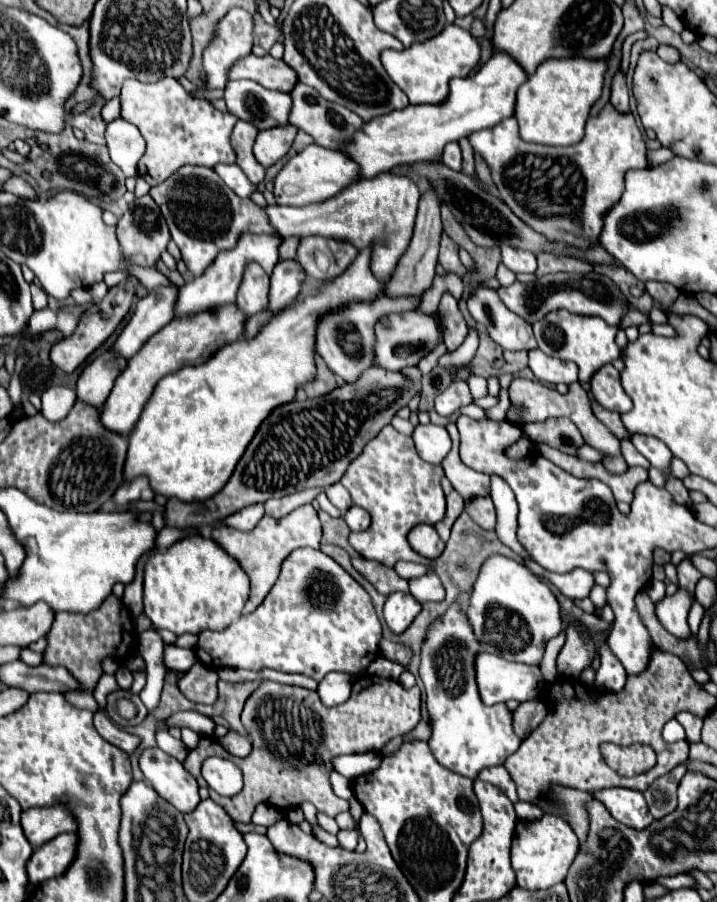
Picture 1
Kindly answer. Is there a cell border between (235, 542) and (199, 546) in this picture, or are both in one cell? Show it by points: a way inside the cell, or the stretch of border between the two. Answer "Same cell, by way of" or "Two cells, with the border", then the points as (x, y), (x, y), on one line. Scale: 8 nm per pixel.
Two cells, with the border (206, 534), (213, 541), (219, 542), (219, 545), (228, 554), (232, 555), (232, 558), (239, 560), (240, 566), (246, 571), (250, 579), (249, 595)

